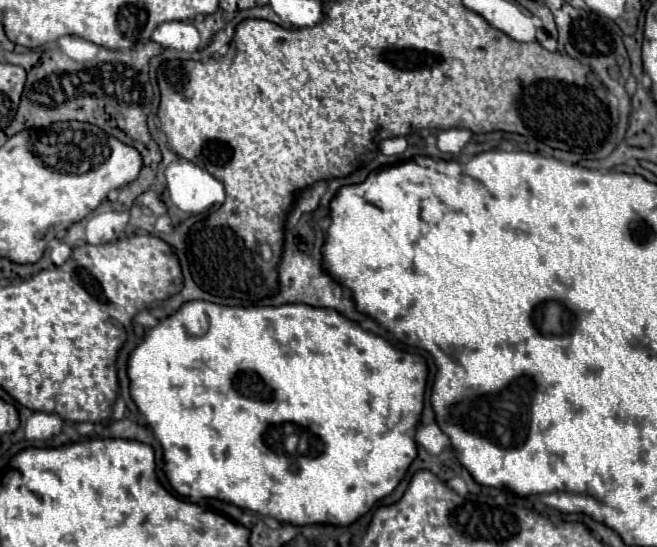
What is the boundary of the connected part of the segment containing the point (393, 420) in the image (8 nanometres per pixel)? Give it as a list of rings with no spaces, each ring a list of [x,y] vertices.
[[[192,300],[184,304],[176,314],[168,316],[158,326],[146,332],[144,342],[128,358],[128,376],[130,394],[140,414],[146,418],[154,436],[164,448],[168,480],[180,496],[190,500],[216,498],[294,526],[350,526],[358,518],[362,518],[378,500],[394,492],[394,488],[404,480],[410,464],[418,456],[416,428],[424,410],[424,392],[428,380],[426,360],[420,354],[410,354],[394,348],[384,338],[360,328],[356,322],[346,320],[346,316],[330,308],[310,308],[306,304],[284,304],[276,308],[232,308],[204,300]]]

